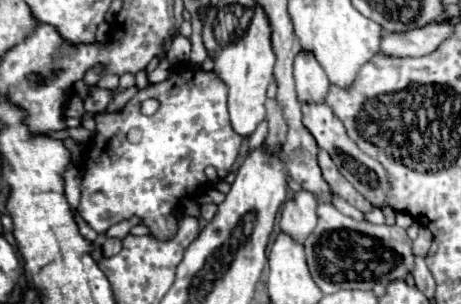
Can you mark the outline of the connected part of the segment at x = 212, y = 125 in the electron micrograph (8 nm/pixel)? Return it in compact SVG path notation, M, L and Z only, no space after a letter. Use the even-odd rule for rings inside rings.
M184 64L184 70L172 70L168 80L138 90L138 94L120 112L98 114L94 136L96 146L92 146L90 156L84 164L82 198L78 206L80 216L96 232L106 232L112 224L128 220L130 216L138 216L142 218L142 224L152 230L152 236L170 236L170 232L174 232L176 220L172 212L178 200L190 192L196 192L200 184L210 182L204 174L204 168L214 166L218 170L218 176L224 178L238 156L242 138L230 128L226 96L226 84L222 84L222 80L214 76L214 72L196 68L194 74L194 66ZM148 98L156 98L160 102L158 112L152 116L144 116L140 112L140 104Z

